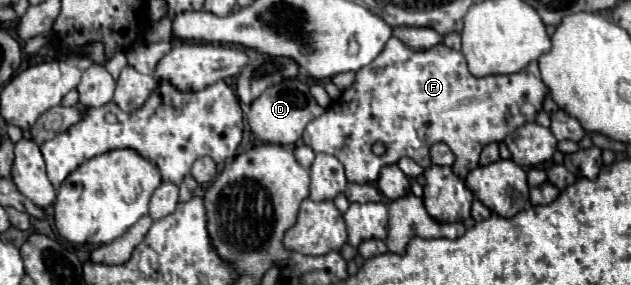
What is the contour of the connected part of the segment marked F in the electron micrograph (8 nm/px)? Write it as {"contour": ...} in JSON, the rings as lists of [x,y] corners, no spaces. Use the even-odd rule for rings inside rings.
{"contour":[[[392,36],[386,42],[380,56],[356,72],[354,84],[346,88],[340,94],[340,98],[330,102],[326,114],[314,118],[306,126],[302,140],[316,154],[324,152],[342,160],[348,182],[356,182],[356,184],[376,182],[378,172],[384,166],[396,164],[404,156],[412,158],[422,168],[428,168],[430,148],[438,142],[446,142],[456,156],[454,172],[465,181],[468,172],[478,166],[478,156],[486,144],[502,142],[506,134],[514,132],[514,128],[536,120],[536,114],[542,110],[542,102],[546,94],[548,88],[540,78],[538,62],[530,62],[522,72],[516,74],[476,78],[468,72],[462,52],[452,50],[446,44],[436,44],[428,50],[416,52]],[[376,142],[382,142],[386,146],[386,152],[382,156],[376,156],[372,152],[372,146]]]}

